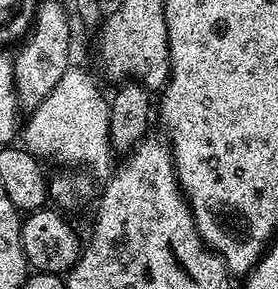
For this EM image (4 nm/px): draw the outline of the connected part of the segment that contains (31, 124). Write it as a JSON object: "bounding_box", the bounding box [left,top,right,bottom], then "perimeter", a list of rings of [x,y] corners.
{"bounding_box":[21,65,113,181],"perimeter":[[[78,65],[67,67],[61,81],[57,81],[57,85],[49,92],[49,97],[45,97],[45,101],[41,101],[41,105],[37,105],[37,109],[26,116],[21,127],[22,146],[40,161],[52,159],[67,167],[84,167],[98,181],[106,180],[113,170],[110,108],[108,96],[103,96],[102,89],[85,68]]]}

